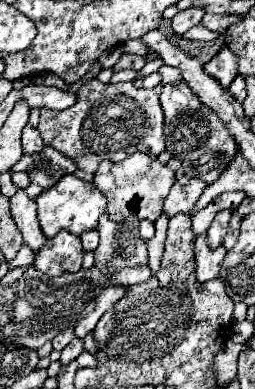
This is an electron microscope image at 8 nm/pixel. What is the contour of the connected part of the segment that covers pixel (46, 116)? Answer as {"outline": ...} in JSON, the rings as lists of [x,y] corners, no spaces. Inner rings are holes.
{"outline":[[[90,80],[78,90],[78,102],[66,110],[40,110],[40,124],[38,132],[44,140],[46,146],[52,146],[60,154],[72,158],[76,166],[84,172],[96,172],[98,164],[102,160],[112,160],[120,162],[132,152],[146,152],[146,154],[162,154],[166,150],[166,140],[164,140],[164,112],[158,102],[160,96],[160,86],[156,88],[136,88],[132,82],[122,82],[122,84],[102,84],[100,80]]]}

